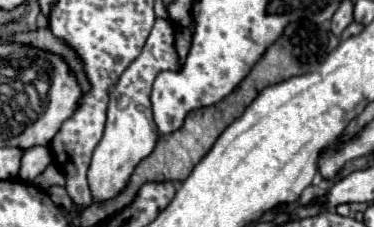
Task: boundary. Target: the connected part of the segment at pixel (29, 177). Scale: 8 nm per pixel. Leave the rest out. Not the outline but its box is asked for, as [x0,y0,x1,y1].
[19,146,51,182]

